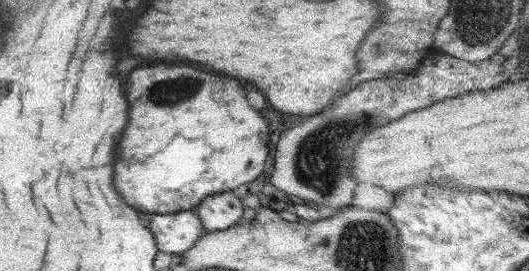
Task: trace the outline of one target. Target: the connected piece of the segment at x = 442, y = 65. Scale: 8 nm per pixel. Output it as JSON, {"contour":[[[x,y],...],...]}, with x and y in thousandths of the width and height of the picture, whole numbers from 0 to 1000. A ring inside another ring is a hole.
{"contour":[[[819,185],[798,218],[790,255],[777,269],[749,280],[745,292],[699,295],[681,310],[673,332],[639,362],[631,391],[605,421],[590,421],[548,465],[522,531],[518,635],[510,679],[535,712],[552,716],[578,745],[624,764],[626,771],[662,768],[669,690],[660,620],[671,579],[665,546],[696,487],[741,443],[752,443],[767,413],[788,410],[836,365],[853,365],[896,339],[940,321],[957,284],[949,273],[953,210],[940,192],[919,221],[887,232]],[[711,391],[711,413],[707,413]],[[567,524],[571,524],[571,598],[567,598]],[[571,620],[571,649],[567,649]]]}

